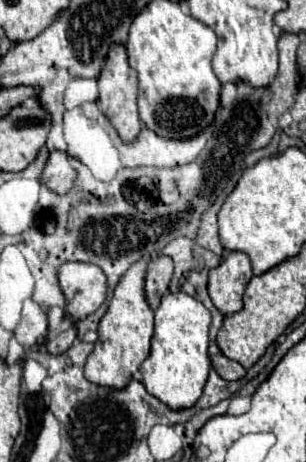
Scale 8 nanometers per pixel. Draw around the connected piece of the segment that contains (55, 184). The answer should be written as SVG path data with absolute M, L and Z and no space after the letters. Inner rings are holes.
M53 150L45 162L43 172L41 172L41 182L49 190L53 190L57 194L65 194L73 186L75 176L77 176L77 172L73 168L71 158L65 152Z

